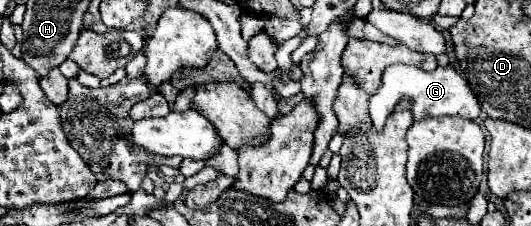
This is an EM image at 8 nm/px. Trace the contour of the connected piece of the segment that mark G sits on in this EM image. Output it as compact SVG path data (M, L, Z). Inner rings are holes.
M396 63L396 65L390 65L384 71L382 87L378 89L378 93L374 93L370 97L370 119L372 119L372 125L378 131L384 127L386 117L392 113L392 109L396 107L396 103L402 97L412 99L412 115L414 115L414 119L440 117L440 115L460 115L464 119L474 121L474 119L480 117L478 97L476 97L474 89L470 87L470 83L456 69L452 69L452 67L436 67L434 71L424 71L424 69L418 69L414 65Z

